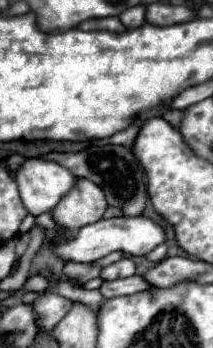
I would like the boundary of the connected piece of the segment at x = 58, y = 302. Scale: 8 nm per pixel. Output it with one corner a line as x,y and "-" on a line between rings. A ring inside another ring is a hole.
47,292
43,298
33,302
33,308
37,312
37,316
41,318
41,328
43,330
51,330
71,308
71,300
59,296
57,292

